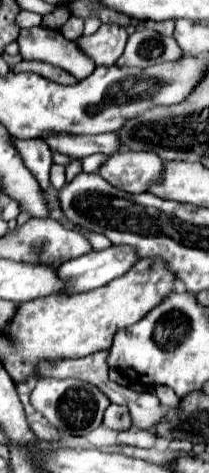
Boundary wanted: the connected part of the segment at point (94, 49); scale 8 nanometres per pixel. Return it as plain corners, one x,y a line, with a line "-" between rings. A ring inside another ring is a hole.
101,25
93,35
81,35
75,43
95,65
115,65
125,49
127,31
121,25

